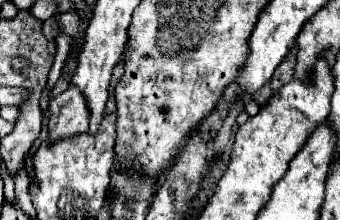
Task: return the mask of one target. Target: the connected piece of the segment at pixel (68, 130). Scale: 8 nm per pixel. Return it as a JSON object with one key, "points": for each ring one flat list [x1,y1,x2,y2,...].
{"points":[[75,86,55,96,49,104,49,112,49,142,55,142,65,136,75,136,79,132,87,132,89,128,89,110,85,108,85,98]]}

